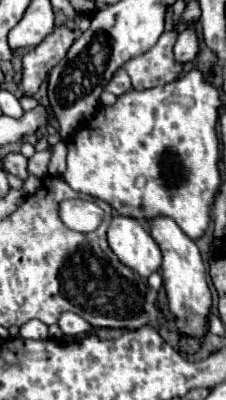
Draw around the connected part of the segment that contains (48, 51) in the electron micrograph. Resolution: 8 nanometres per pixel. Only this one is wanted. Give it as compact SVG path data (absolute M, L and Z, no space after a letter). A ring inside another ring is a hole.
M64 22L60 26L54 26L54 30L36 48L32 48L22 56L20 86L24 88L26 96L32 96L40 88L40 84L48 76L48 70L52 70L52 66L56 66L56 62L64 58L64 54L68 52L68 48L78 36L80 36L80 30L68 28Z

